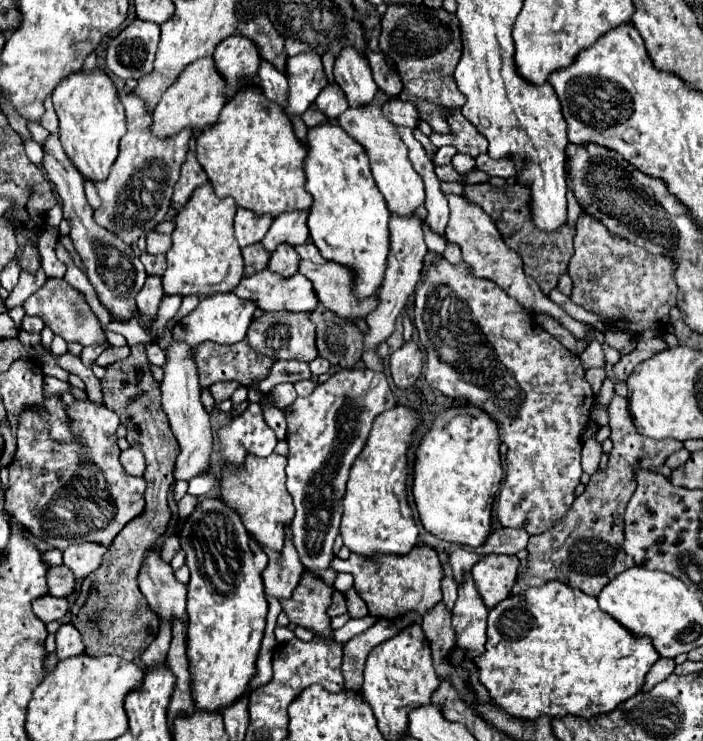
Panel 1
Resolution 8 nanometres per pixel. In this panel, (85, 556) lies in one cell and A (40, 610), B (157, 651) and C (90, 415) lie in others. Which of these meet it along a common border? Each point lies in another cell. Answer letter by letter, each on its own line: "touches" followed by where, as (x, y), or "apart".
A: apart
B: apart
C: touches (86, 542)

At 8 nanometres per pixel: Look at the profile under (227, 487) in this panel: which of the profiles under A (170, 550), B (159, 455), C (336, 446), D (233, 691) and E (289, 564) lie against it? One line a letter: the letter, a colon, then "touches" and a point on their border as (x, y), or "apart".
A: apart
B: apart
C: touches (288, 491)
D: touches (242, 520)
E: touches (282, 546)

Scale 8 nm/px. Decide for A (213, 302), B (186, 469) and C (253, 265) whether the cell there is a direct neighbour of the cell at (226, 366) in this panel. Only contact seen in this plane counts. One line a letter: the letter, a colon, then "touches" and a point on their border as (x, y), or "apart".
A: touches (218, 343)
B: touches (196, 367)
C: apart

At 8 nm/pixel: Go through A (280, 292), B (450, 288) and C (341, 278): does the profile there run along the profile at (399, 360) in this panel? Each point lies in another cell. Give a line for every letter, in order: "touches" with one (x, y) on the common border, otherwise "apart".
A: apart
B: touches (424, 357)
C: apart

